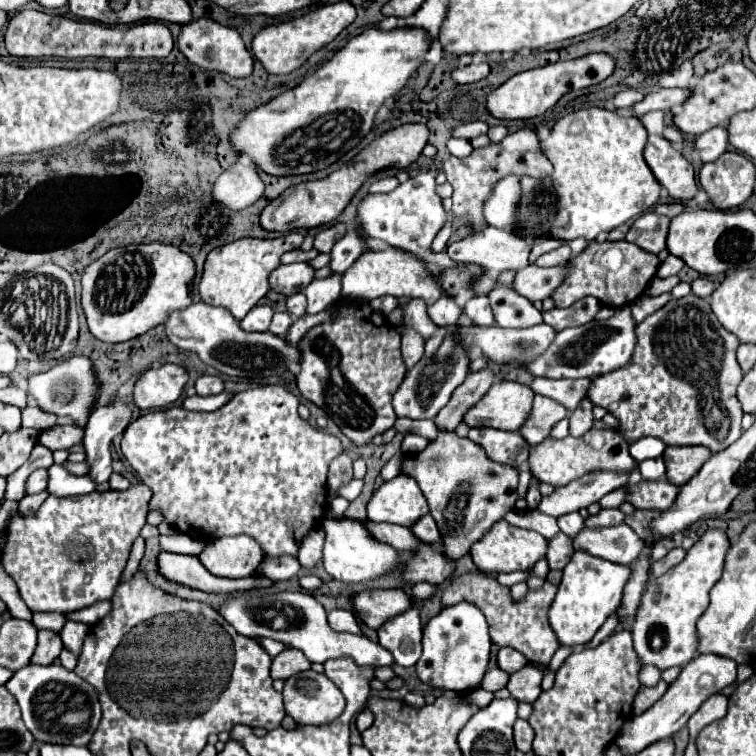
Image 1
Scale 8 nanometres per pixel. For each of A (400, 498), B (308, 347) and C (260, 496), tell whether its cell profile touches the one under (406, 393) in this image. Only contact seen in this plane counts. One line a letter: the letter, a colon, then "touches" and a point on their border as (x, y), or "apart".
A: apart
B: touches (393, 396)
C: apart

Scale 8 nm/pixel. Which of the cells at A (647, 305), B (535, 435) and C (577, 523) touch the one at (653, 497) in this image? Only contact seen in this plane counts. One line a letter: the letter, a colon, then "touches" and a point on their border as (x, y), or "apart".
A: apart
B: apart
C: apart

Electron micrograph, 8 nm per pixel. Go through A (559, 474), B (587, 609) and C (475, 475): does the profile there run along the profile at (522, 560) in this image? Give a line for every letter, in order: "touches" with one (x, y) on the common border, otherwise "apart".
A: apart
B: apart
C: touches (484, 532)

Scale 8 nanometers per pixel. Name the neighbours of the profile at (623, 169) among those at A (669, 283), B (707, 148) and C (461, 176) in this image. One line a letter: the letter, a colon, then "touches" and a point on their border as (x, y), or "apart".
A: apart
B: apart
C: touches (548, 159)

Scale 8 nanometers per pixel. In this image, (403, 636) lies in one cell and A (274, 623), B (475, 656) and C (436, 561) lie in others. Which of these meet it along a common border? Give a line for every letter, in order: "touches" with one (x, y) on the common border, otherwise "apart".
A: touches (388, 650)
B: touches (422, 648)
C: apart

